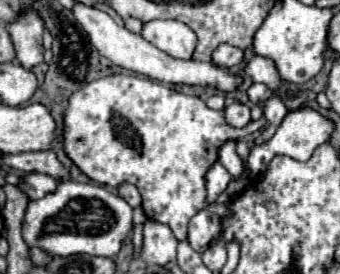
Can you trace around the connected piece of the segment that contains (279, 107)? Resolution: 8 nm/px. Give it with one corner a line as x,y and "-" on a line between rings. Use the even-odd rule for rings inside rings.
272,96
272,98
268,98
268,100
264,102
262,110
264,110
264,118
268,120
268,124
266,124
264,132
260,134
260,138
256,138
256,142
262,142
262,138
270,138
270,134
274,134
278,122
280,122
280,120
284,118
284,114
286,114
286,104
284,104
284,100
282,100
280,96

